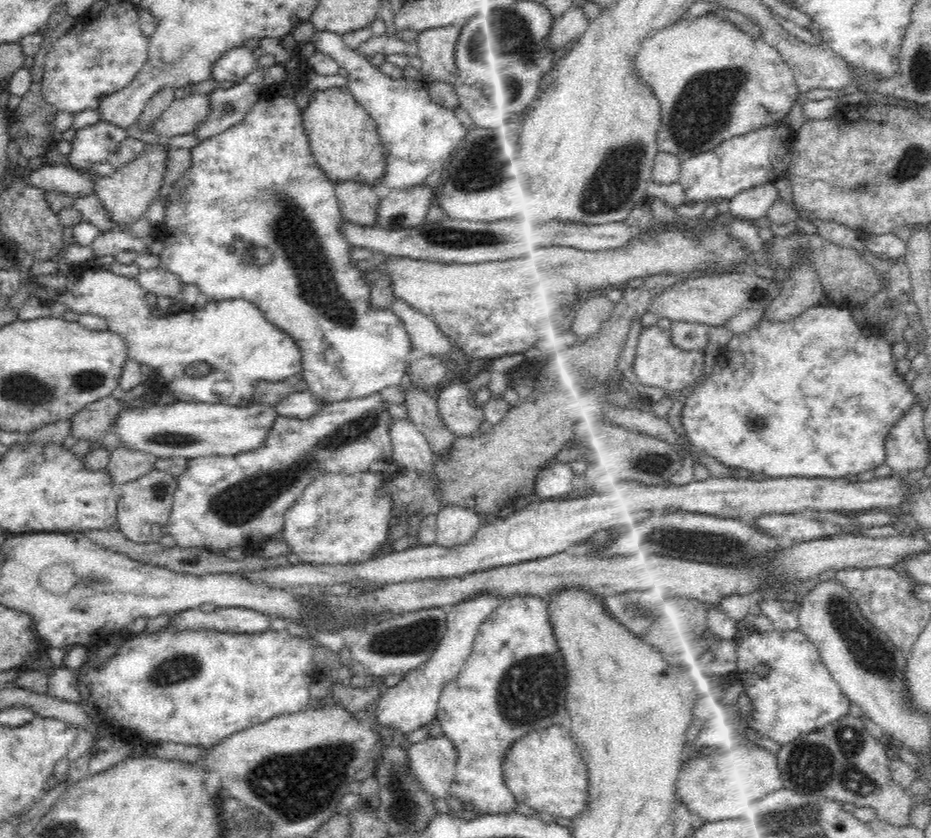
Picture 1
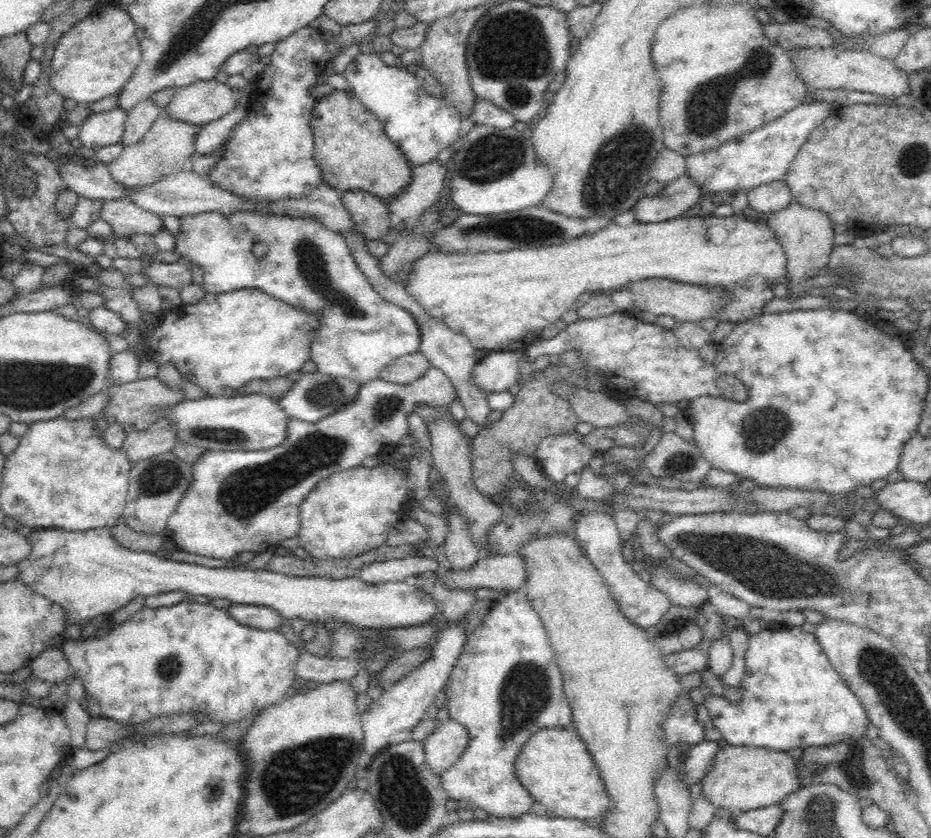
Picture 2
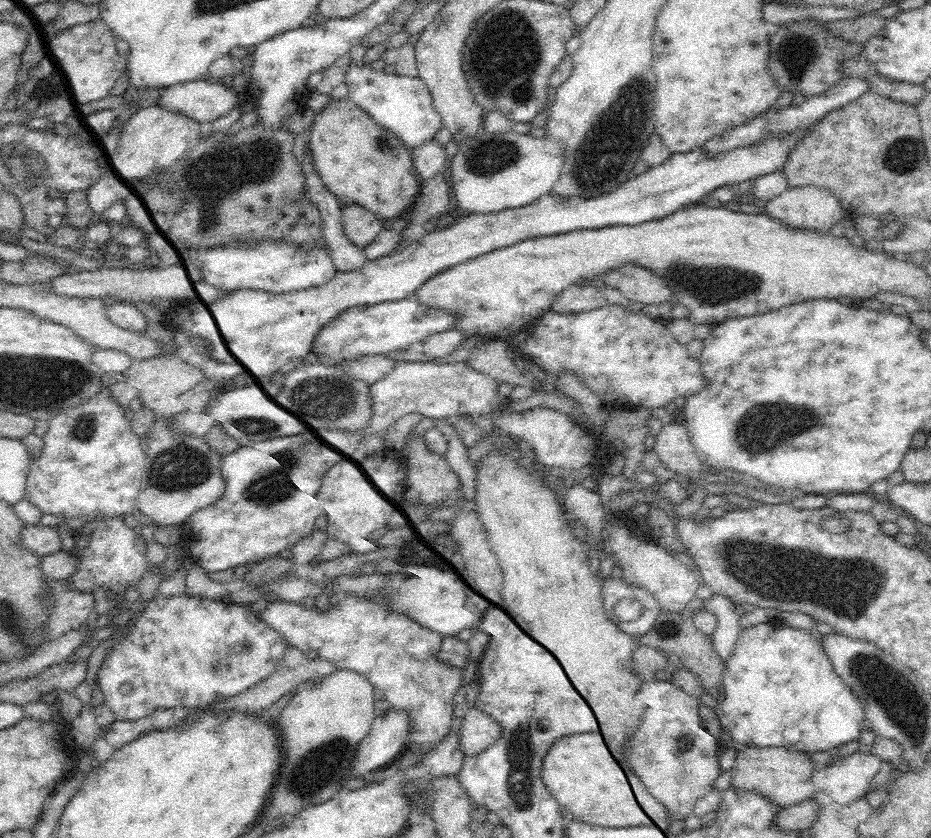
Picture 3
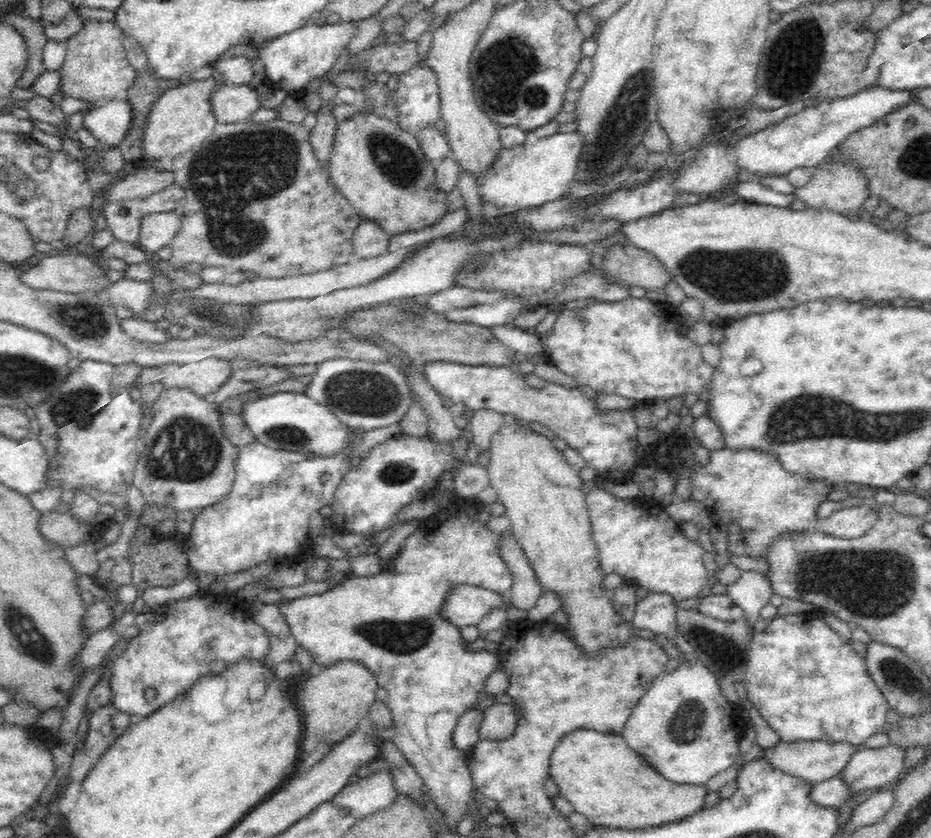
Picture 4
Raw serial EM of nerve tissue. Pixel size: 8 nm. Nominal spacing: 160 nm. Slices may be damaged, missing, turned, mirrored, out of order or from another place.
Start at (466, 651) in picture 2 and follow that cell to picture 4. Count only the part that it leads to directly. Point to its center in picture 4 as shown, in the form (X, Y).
(555, 689)

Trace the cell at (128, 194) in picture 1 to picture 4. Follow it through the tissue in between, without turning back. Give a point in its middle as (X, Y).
(181, 119)

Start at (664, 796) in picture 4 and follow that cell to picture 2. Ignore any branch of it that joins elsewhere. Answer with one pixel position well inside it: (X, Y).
(554, 767)

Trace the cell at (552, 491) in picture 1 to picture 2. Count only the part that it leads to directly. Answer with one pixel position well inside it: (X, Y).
(559, 454)

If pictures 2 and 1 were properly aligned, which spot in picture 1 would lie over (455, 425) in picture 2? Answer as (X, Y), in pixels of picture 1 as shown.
(456, 430)

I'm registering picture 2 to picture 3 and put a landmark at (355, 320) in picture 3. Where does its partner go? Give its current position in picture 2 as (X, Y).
(369, 319)

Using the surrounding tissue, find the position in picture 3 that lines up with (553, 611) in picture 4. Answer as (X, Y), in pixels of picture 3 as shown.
(532, 616)

